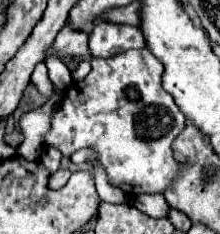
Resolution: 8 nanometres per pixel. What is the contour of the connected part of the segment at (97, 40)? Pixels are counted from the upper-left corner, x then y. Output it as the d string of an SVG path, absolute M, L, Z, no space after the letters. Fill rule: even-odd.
M97 24L89 34L89 52L93 58L109 58L121 50L139 50L145 46L143 32L127 24Z

